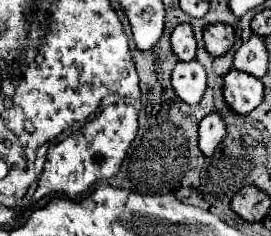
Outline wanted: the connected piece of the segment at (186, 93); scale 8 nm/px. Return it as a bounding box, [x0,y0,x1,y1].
[170,60,206,104]

